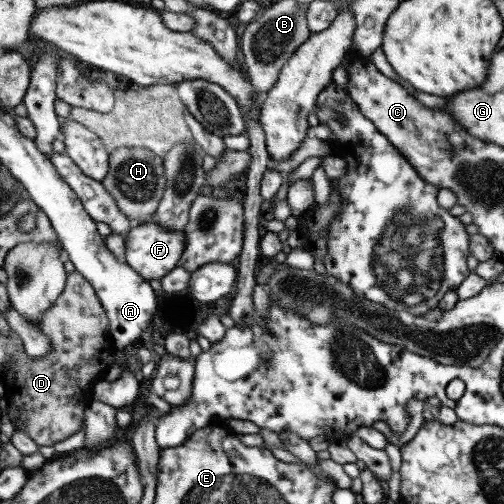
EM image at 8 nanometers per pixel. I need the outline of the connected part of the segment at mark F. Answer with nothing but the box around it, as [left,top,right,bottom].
[125,222,186,281]

